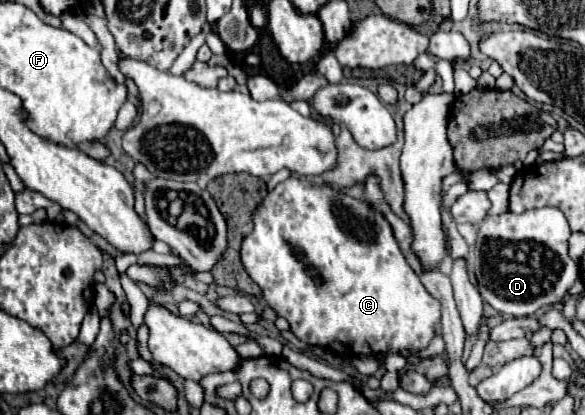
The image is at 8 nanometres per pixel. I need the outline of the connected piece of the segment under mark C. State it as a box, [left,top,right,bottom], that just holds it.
[240,178,440,356]

